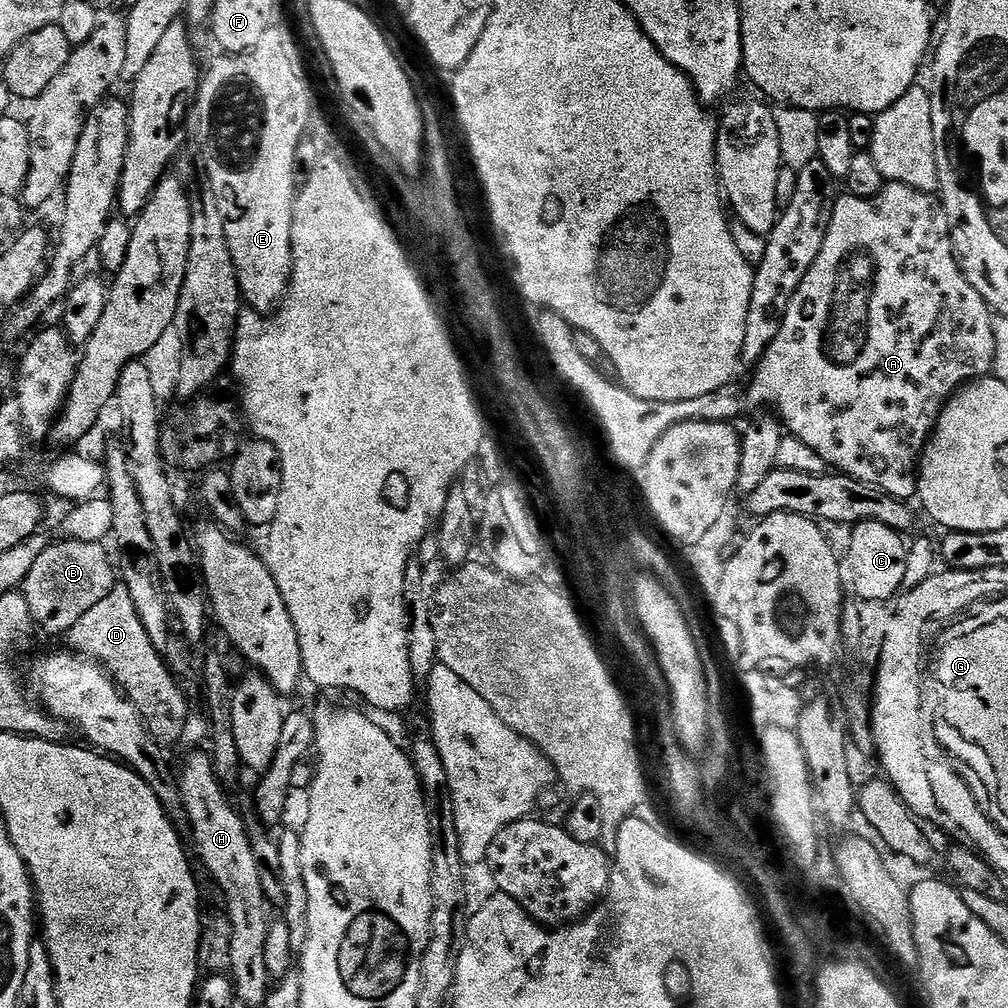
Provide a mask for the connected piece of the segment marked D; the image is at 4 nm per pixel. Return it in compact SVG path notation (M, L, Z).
M117 584L112 588L110 594L106 594L101 602L92 606L74 624L71 630L66 634L68 645L75 653L87 657L90 654L100 656L102 660L108 662L110 668L118 674L122 684L130 695L132 705L139 710L139 714L145 720L145 727L149 735L161 745L169 746L184 736L184 727L188 724L188 700L184 697L184 692L179 688L175 681L175 675L169 671L168 665L164 663L161 656L153 648L149 635L142 627L141 619L138 618L138 612L134 609L134 600L130 597L128 586Z

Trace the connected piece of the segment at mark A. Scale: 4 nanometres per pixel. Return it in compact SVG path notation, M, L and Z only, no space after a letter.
M885 183L876 196L870 198L844 194L836 200L833 214L825 232L825 241L814 258L814 266L802 278L802 286L790 298L782 326L774 342L764 351L764 357L754 365L752 385L748 388L748 400L752 404L769 404L771 411L791 435L798 437L814 454L822 454L829 469L845 476L853 476L867 484L873 484L901 502L915 497L918 492L918 461L928 442L940 411L961 386L984 378L993 371L996 362L994 313L987 302L970 286L960 269L960 261L952 242L952 227L943 203L933 193L921 192L908 184Z

